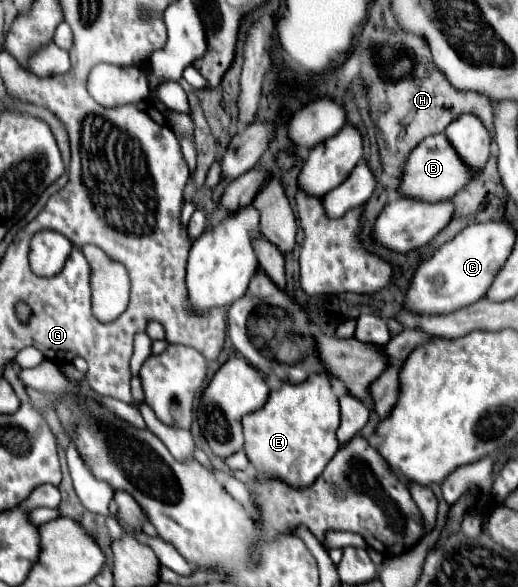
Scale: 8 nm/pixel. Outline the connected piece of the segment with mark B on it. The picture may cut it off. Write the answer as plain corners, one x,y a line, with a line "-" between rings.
434,134
434,136
428,136
426,140
422,140
414,148
414,152
410,152
408,160
402,166
402,176
400,176
400,184
398,184
396,192
398,192
398,196
410,196
414,200
430,200
434,204
434,202
450,200
456,192
462,190
462,186
470,178
474,178
474,174
456,156
456,152
450,146
450,142
446,140
446,136

